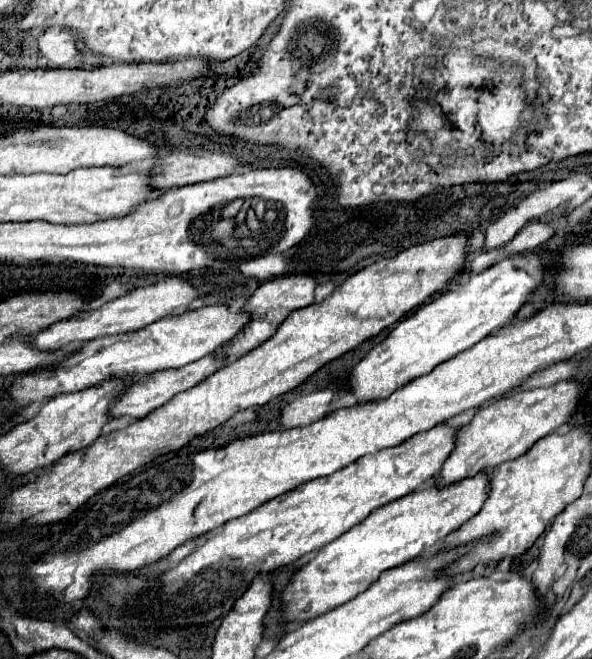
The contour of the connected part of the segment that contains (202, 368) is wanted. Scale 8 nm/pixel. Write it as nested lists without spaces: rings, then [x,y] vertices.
[[[215,351],[213,355],[205,355],[203,359],[199,361],[193,361],[185,367],[179,367],[179,369],[163,369],[163,371],[155,371],[155,373],[149,373],[149,375],[143,375],[143,377],[137,377],[135,383],[131,385],[131,389],[111,407],[111,417],[121,417],[121,415],[131,415],[131,417],[145,417],[147,413],[151,413],[153,409],[165,405],[167,401],[171,401],[177,393],[181,391],[187,391],[195,385],[199,385],[201,381],[205,381],[211,373],[215,373],[217,369],[225,367],[229,361],[229,357],[223,353],[223,351]]]

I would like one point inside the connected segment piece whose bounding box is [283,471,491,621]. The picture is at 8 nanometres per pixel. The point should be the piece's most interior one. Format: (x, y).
(416, 524)

